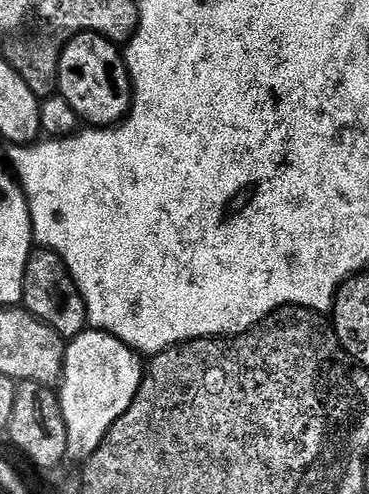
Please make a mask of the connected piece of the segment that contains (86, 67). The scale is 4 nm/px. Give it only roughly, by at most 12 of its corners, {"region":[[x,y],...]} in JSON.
{"region":[[71,37],[58,93],[83,122],[117,126],[132,104],[123,50]]}

